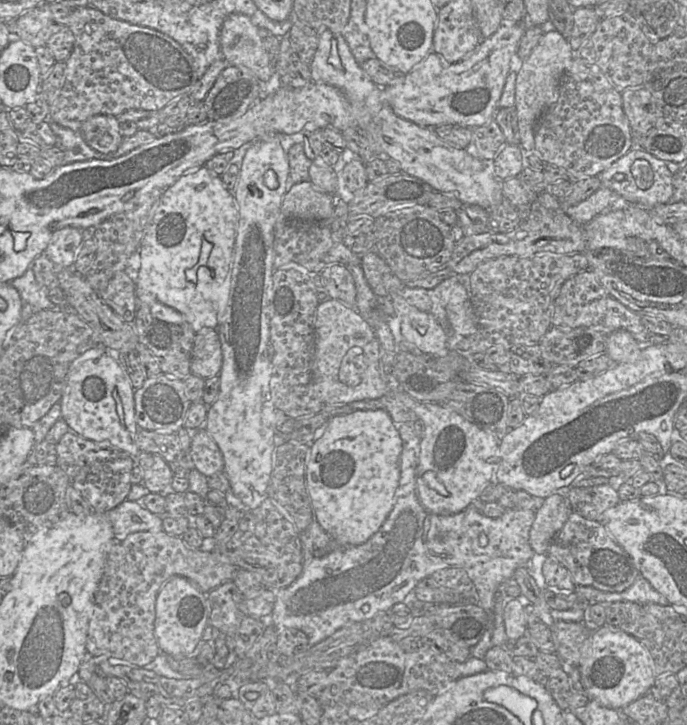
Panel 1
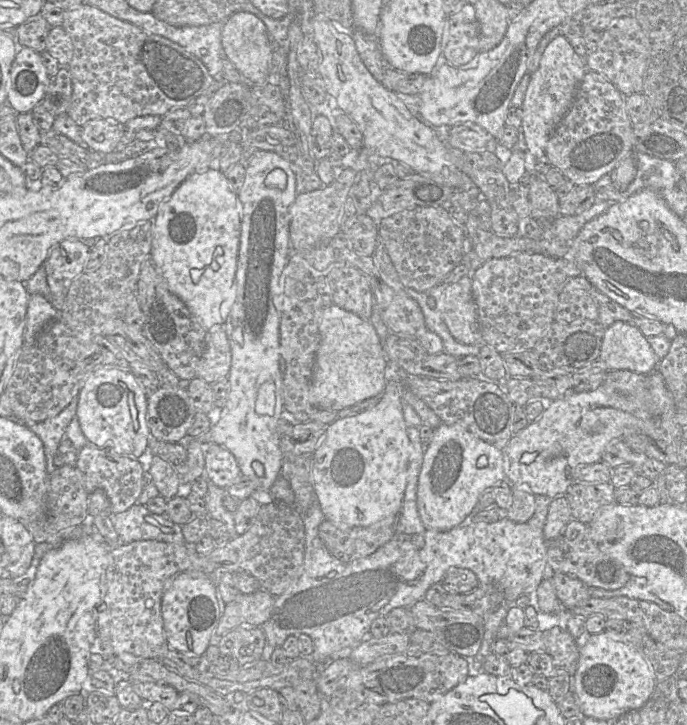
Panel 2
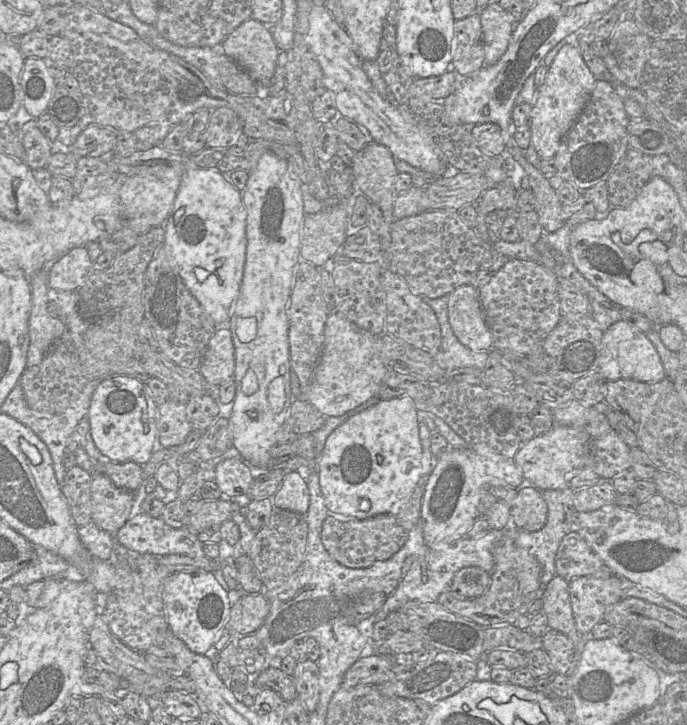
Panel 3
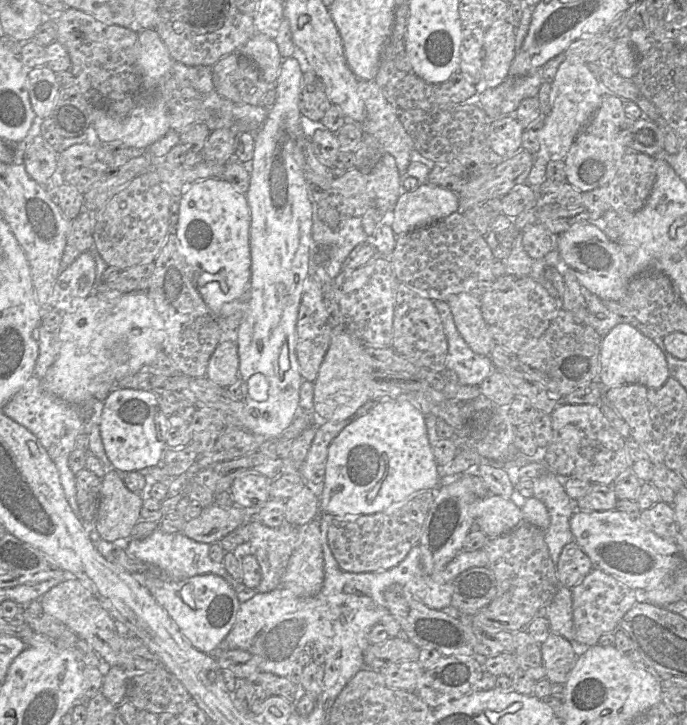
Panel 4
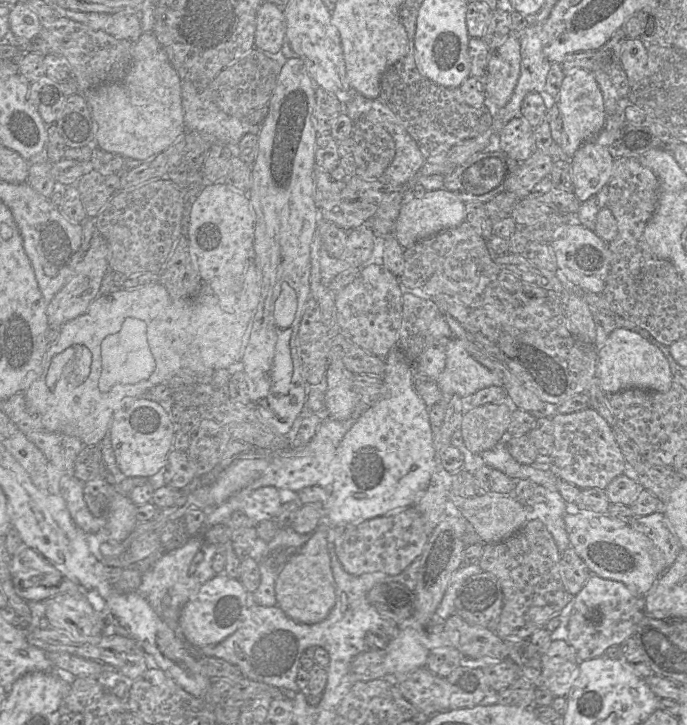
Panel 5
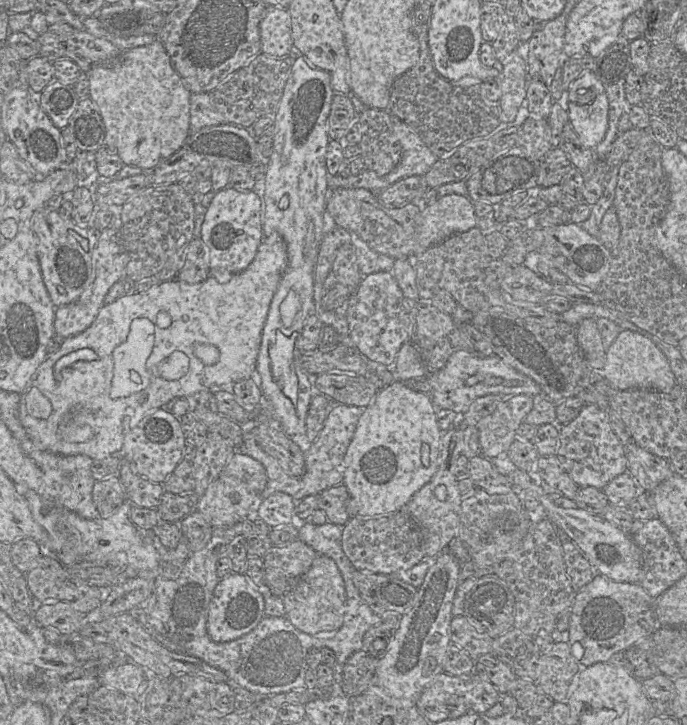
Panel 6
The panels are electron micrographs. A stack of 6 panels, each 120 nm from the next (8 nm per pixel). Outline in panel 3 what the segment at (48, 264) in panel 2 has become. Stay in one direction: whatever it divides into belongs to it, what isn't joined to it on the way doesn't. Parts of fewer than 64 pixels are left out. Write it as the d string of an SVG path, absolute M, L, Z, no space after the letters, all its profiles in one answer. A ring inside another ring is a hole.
M75 247L60 257L48 273L48 287L56 291L77 292L93 273L93 266L84 247Z

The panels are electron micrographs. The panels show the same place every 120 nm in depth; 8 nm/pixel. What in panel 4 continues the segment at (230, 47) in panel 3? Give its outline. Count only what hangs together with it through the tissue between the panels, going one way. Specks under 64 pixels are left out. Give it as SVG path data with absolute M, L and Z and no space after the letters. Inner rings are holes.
M256 32L239 52L254 61L267 83L275 84L283 58L274 39Z

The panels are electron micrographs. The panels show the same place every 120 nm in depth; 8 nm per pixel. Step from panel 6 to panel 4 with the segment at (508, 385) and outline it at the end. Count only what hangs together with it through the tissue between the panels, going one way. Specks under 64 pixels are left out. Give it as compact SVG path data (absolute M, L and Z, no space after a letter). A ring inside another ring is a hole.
M433 300L447 338L445 367L453 370L462 385L479 386L492 374L495 366L490 356L473 352L458 332L449 304L445 300Z

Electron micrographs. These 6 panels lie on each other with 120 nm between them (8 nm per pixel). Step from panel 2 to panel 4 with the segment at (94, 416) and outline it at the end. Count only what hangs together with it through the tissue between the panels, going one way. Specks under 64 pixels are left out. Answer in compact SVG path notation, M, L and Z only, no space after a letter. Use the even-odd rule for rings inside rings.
M131 388L112 390L102 401L99 428L105 453L120 473L157 466L167 448L168 416L161 410L153 391Z

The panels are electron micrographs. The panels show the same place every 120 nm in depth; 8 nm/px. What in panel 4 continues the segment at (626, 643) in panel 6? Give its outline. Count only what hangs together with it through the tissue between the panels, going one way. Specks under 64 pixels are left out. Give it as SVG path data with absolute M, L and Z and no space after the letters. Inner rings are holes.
M594 567L576 586L571 588L575 639L587 646L598 644L601 635L615 632L623 616L637 602L637 593L615 577Z

